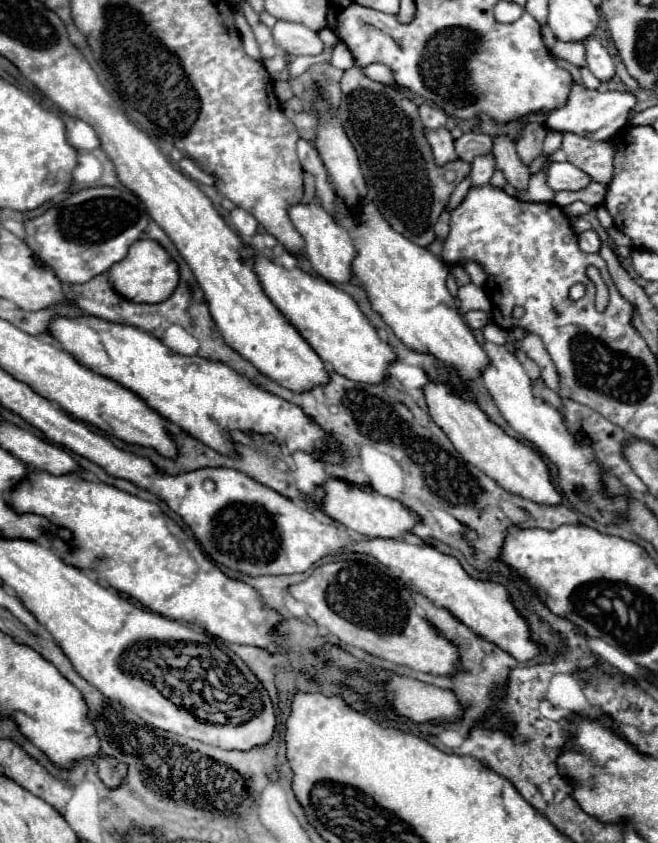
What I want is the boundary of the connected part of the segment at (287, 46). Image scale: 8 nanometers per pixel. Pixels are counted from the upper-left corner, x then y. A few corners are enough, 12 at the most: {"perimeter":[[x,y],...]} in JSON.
{"perimeter":[[277,21],[275,45],[291,57],[317,55],[319,35],[305,25]]}

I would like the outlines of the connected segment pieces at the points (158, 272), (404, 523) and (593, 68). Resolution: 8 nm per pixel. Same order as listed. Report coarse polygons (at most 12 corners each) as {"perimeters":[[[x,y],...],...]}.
{"perimeters":[[[153,239],[131,245],[109,269],[129,301],[165,301],[179,265]],[[329,479],[323,513],[367,539],[421,521],[371,487]],[[587,37],[587,67],[599,81],[615,75],[611,55],[595,37]]]}

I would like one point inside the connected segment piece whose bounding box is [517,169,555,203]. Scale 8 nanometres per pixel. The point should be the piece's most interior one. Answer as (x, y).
(537, 190)

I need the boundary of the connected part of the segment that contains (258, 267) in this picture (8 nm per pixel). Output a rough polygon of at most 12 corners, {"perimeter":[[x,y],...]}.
{"perimeter":[[255,255],[265,295],[335,373],[381,385],[397,353],[345,291]]}

